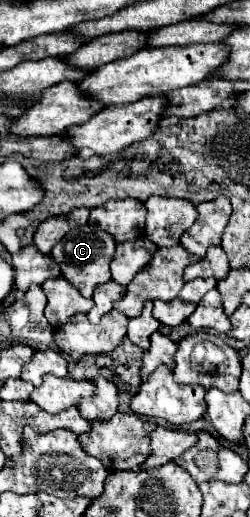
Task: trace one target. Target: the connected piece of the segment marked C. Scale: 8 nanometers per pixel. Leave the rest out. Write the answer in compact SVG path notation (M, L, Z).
M86 224L82 228L70 230L54 246L52 258L60 264L62 276L68 278L68 282L72 282L80 290L80 294L84 298L92 298L94 288L98 284L102 284L102 282L110 280L110 268L108 266L110 266L110 260L114 258L114 248L116 248L116 242L108 232L104 232L104 230L100 230L100 228L92 226L92 224Z

